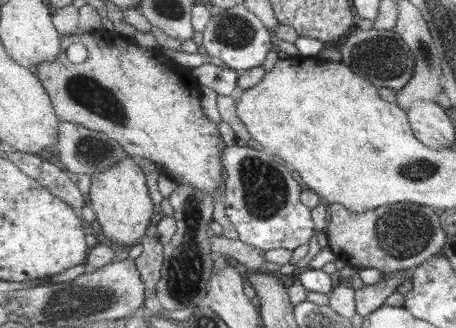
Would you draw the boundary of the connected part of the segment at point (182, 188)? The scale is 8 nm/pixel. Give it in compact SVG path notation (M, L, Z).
M178 184L177 189L168 199L174 209L173 217L177 223L177 230L171 241L164 245L164 260L161 267L161 278L156 284L156 295L164 310L175 311L175 309L185 309L185 307L193 308L207 302L209 280L215 271L213 265L215 256L211 249L211 241L209 241L209 235L211 235L209 223L213 221L213 198L193 184Z

